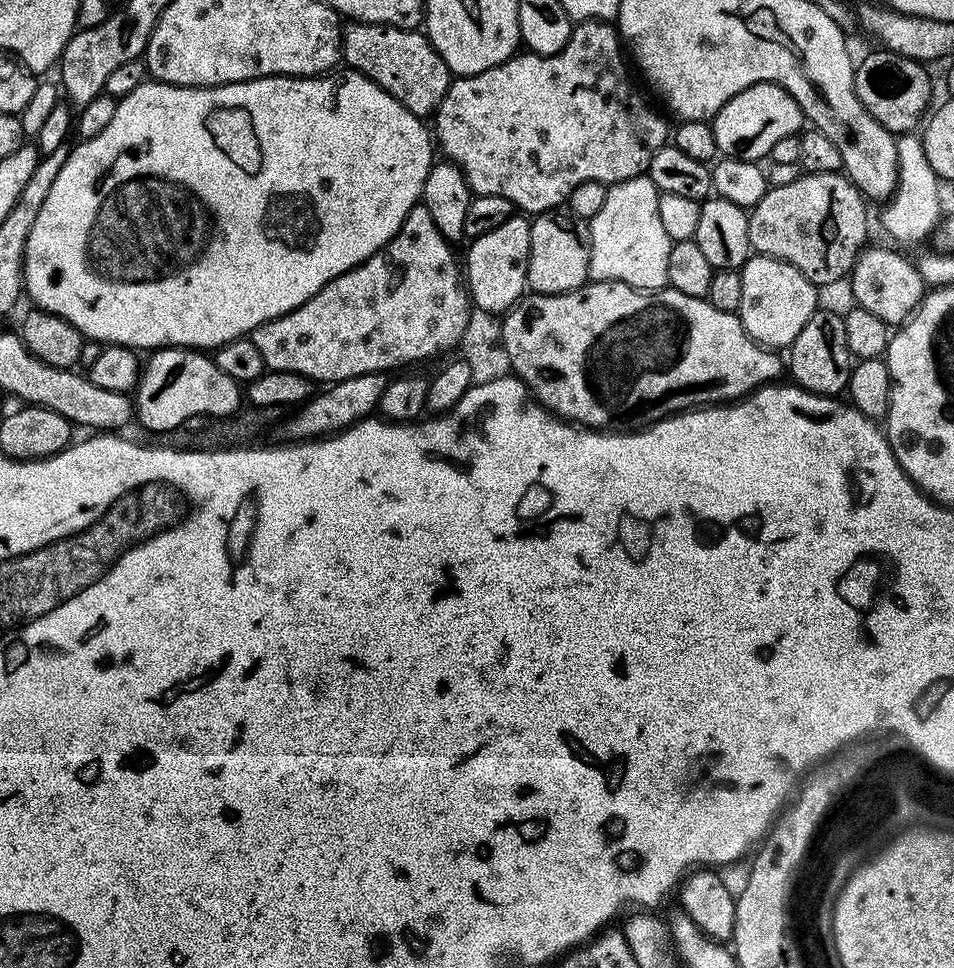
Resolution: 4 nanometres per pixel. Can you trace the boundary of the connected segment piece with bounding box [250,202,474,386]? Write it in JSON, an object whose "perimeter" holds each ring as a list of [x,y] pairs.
{"perimeter":[[[422,202],[415,204],[410,214],[406,214],[396,236],[369,260],[338,274],[338,278],[322,286],[322,290],[302,302],[302,306],[250,333],[254,346],[258,346],[258,354],[262,354],[265,369],[302,374],[307,380],[321,380],[324,386],[331,386],[339,380],[358,378],[371,372],[388,374],[415,365],[412,364],[415,360],[428,360],[447,348],[455,349],[463,338],[474,305],[462,279],[461,261],[460,264],[456,261],[452,248],[442,230],[438,230],[430,210],[426,210]]]}

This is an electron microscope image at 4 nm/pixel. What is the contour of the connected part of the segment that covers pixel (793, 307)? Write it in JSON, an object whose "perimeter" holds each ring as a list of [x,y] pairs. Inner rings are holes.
{"perimeter":[[[749,255],[743,268],[739,269],[742,278],[742,306],[740,321],[752,340],[757,340],[765,348],[787,349],[798,338],[802,326],[818,310],[816,304],[817,285],[811,284],[794,266],[773,256]]]}

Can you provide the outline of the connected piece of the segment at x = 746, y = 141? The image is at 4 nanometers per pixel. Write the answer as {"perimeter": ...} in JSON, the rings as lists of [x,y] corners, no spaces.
{"perimeter":[[[755,84],[742,90],[711,121],[716,150],[721,157],[763,161],[782,138],[797,135],[805,127],[804,112],[794,98],[777,84]]]}

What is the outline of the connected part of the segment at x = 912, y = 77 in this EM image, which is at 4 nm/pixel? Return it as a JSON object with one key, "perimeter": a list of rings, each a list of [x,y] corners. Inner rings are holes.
{"perimeter":[[[877,50],[859,58],[855,65],[854,90],[876,121],[893,134],[912,134],[921,127],[932,100],[932,80],[923,63],[900,53]],[[921,119],[921,120],[920,120]],[[917,127],[917,128],[916,128]]]}

